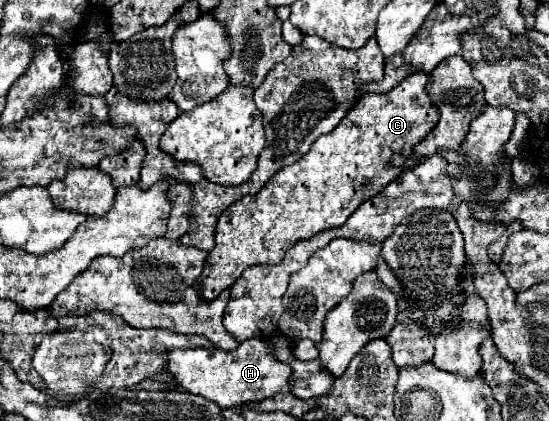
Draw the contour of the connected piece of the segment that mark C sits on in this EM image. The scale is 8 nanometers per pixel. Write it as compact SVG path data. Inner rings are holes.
M413 73L405 81L401 81L395 89L383 95L367 93L363 95L357 105L341 119L341 123L327 135L321 135L319 141L311 145L311 151L305 153L299 161L289 167L279 169L257 195L247 195L239 199L235 205L227 207L227 213L219 217L219 233L215 233L215 249L209 251L205 269L199 275L199 297L209 301L219 297L221 291L229 289L251 265L277 265L283 261L285 251L291 249L295 243L311 239L313 235L343 225L349 215L375 193L379 193L389 181L403 173L403 169L393 167L389 159L395 153L403 153L405 157L413 155L413 147L427 137L431 127L435 127L439 113L431 103L425 83L431 81L427 73Z

